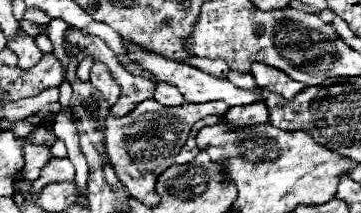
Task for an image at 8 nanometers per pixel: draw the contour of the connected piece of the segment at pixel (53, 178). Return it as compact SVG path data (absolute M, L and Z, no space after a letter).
M51 158L47 170L43 170L41 176L33 182L33 190L39 192L49 182L65 182L73 178L75 178L75 168L69 158Z

